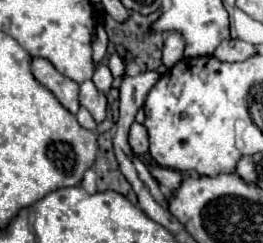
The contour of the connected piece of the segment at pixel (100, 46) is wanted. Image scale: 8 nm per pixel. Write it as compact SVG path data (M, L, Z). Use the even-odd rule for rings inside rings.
M102 26L96 28L94 32L94 42L92 42L92 58L94 58L94 64L98 64L104 56L106 56L106 48L108 48L108 36L106 36L106 30Z

